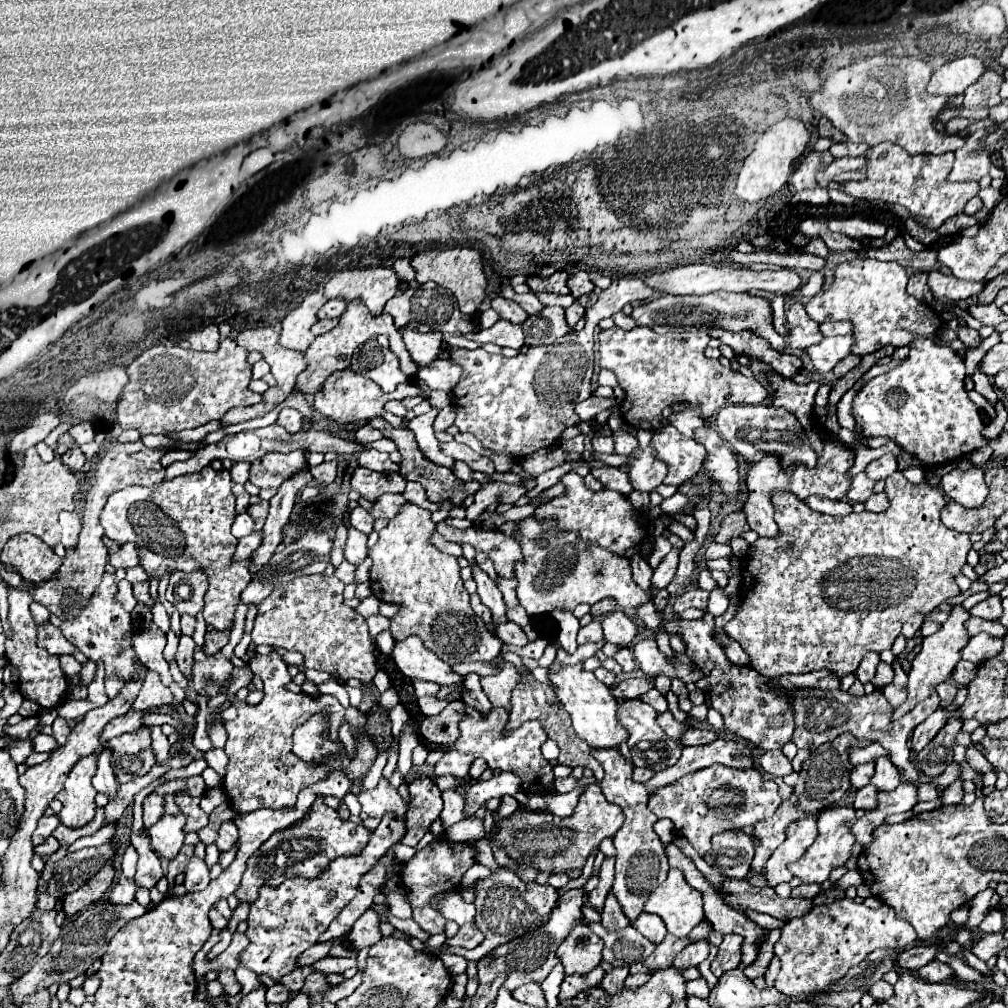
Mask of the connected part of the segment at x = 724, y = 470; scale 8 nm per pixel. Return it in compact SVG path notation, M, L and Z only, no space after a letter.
M703 426L695 430L693 440L703 444L707 450L707 458L703 464L707 474L715 478L715 484L719 484L729 498L733 498L739 488L739 472L733 452L727 448L723 438L711 426Z

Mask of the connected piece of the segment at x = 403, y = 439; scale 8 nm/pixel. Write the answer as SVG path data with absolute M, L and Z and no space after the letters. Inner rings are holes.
M373 418L373 420L367 422L367 424L373 426L373 428L377 428L377 430L381 430L385 438L395 440L395 444L397 444L397 448L399 448L399 454L401 454L399 474L401 474L403 478L407 478L407 480L415 480L415 482L419 482L419 484L425 488L425 492L427 492L427 500L429 500L429 502L445 502L445 500L449 500L451 504L459 506L459 504L463 504L463 500L465 500L467 496L473 496L473 494L475 494L475 490L477 490L479 484L477 484L477 482L461 482L459 478L453 476L453 472L451 472L449 468L445 468L445 466L437 466L437 464L429 462L429 460L417 450L417 442L415 442L415 436L413 436L411 430L393 428L393 426L391 426L389 422L385 422L383 418Z

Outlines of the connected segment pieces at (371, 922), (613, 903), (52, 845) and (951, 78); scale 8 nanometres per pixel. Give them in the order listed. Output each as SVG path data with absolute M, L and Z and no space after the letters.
M367 910L363 914L363 918L359 918L359 922L355 922L351 934L347 936L349 942L349 950L359 952L367 946L373 946L375 942L379 942L381 932L379 932L379 916L373 910Z
M613 892L607 894L607 900L605 900L605 906L601 910L601 924L607 928L607 930L621 930L625 926L629 926L631 922L627 920L627 916L623 914L623 908L619 906L617 898Z
M49 836L41 846L37 846L35 848L35 854L39 854L39 856L47 856L47 854L53 854L53 852L57 852L61 846L59 846L59 842L53 838L53 836Z
M961 56L947 64L943 64L939 70L933 72L931 82L927 86L929 94L961 94L967 86L971 86L979 76L985 72L983 60L975 56Z

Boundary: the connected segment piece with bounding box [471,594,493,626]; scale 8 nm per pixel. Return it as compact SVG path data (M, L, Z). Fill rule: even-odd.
M471 594L471 608L475 610L475 614L479 614L485 622L487 622L487 626L491 626L491 610L479 600L479 594Z

